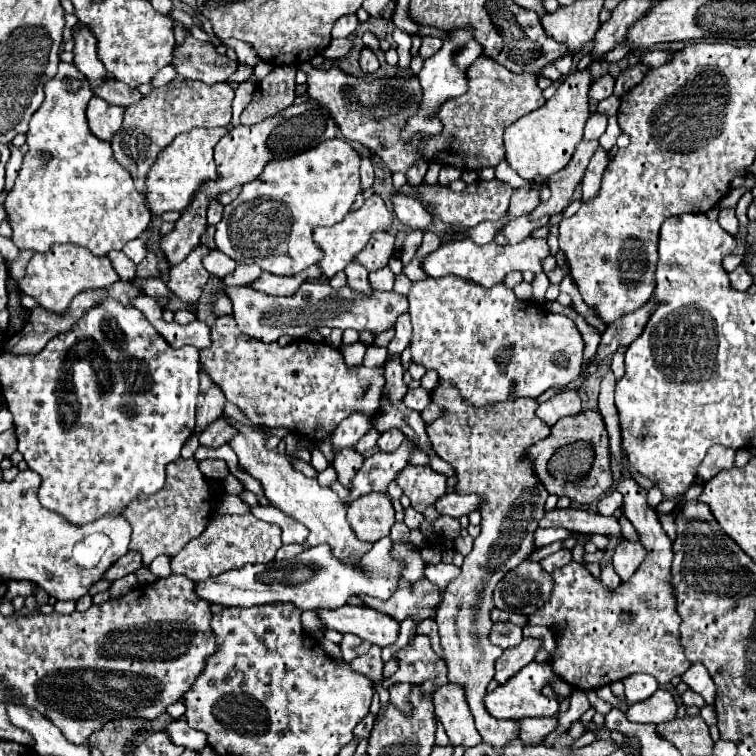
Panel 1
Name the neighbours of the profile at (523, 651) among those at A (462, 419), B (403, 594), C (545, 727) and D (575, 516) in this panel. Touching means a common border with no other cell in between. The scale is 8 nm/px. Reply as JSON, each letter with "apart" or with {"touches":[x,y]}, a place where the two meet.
{"A":{"touches":[494,663]},"B":"apart","C":"apart","D":"apart"}

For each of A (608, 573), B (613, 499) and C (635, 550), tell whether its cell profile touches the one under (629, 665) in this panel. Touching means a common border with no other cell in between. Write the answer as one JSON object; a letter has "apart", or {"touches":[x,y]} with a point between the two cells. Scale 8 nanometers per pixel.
{"A":{"touches":[606,586]},"B":{"touches":[622,496]},"C":{"touches":[640,564]}}

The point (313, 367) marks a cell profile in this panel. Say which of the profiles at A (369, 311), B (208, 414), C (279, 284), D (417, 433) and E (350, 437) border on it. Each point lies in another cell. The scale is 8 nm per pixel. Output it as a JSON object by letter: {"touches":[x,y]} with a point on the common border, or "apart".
{"A":{"touches":[250,334]},"B":{"touches":[215,384]},"C":"apart","D":{"touches":[383,392]},"E":{"touches":[348,416]}}

